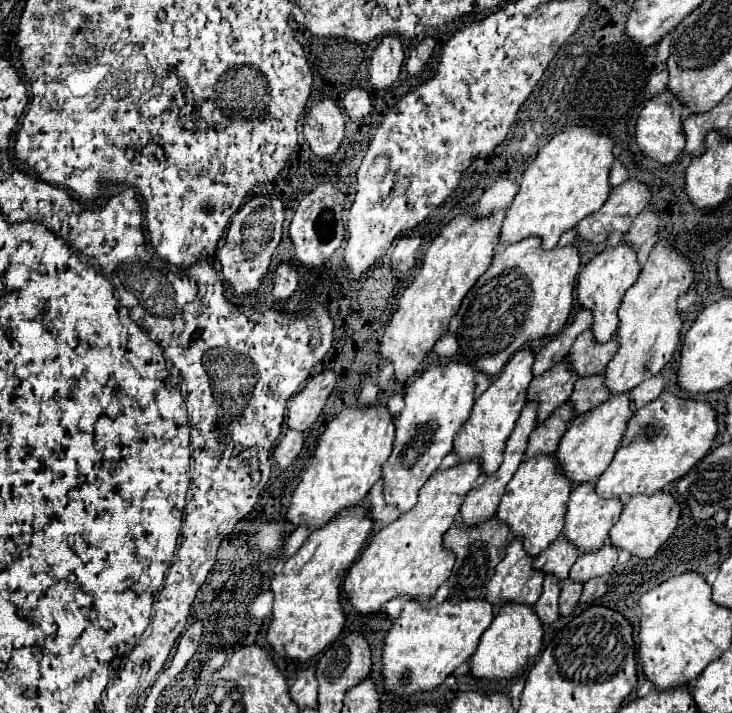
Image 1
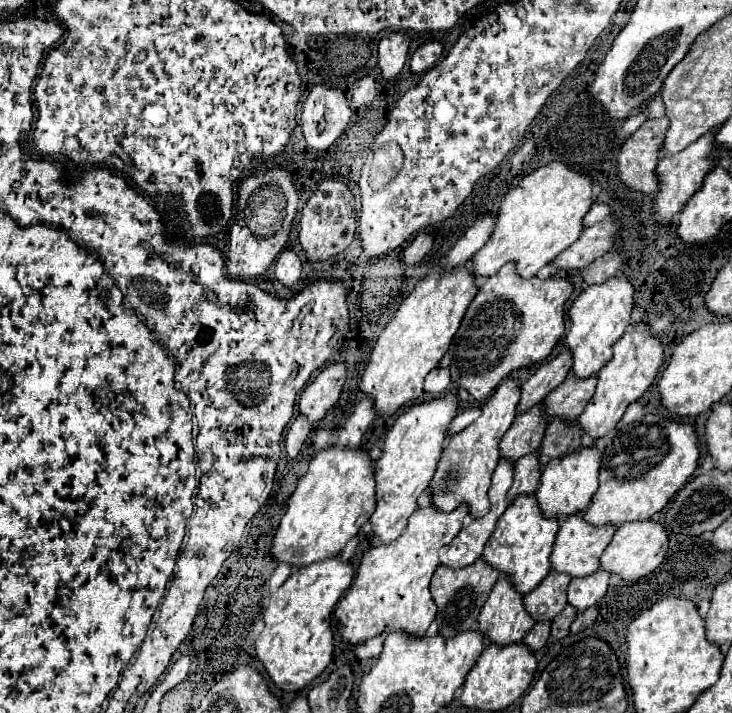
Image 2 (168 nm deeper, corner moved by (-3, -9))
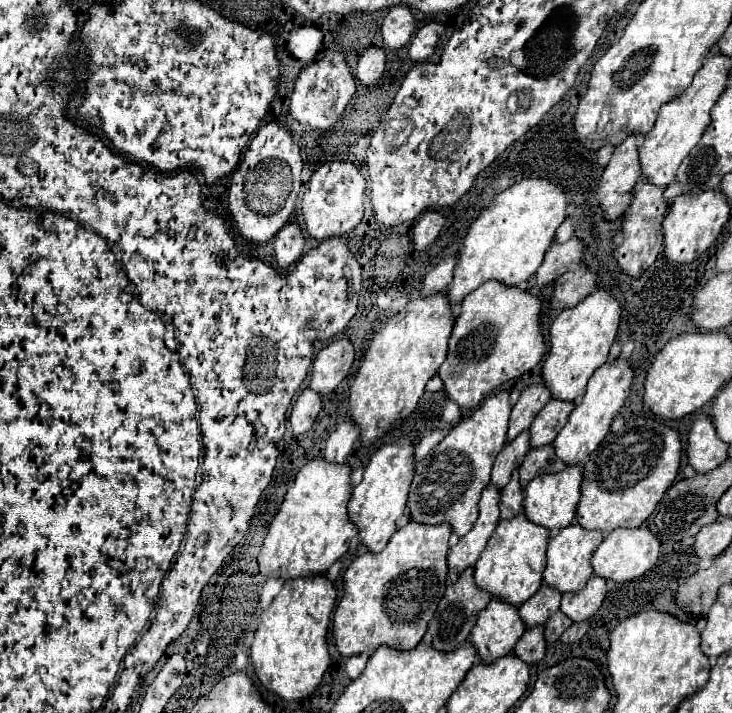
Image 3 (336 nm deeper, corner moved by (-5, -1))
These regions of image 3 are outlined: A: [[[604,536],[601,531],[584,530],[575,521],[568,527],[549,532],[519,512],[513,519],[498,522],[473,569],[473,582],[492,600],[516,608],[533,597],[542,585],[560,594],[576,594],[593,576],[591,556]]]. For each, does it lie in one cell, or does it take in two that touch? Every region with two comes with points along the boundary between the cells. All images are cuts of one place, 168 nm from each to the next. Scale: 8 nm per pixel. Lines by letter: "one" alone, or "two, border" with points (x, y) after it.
A: two, border (550, 532), (547, 539), (545, 563), (541, 576), (543, 584)

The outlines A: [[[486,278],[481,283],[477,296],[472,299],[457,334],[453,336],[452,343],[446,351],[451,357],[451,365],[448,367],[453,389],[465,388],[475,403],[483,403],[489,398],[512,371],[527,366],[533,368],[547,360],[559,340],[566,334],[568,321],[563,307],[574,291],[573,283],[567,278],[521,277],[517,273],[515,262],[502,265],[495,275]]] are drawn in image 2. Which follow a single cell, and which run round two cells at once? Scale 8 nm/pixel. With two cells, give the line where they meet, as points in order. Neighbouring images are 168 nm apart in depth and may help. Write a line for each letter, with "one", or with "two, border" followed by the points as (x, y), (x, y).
A: one

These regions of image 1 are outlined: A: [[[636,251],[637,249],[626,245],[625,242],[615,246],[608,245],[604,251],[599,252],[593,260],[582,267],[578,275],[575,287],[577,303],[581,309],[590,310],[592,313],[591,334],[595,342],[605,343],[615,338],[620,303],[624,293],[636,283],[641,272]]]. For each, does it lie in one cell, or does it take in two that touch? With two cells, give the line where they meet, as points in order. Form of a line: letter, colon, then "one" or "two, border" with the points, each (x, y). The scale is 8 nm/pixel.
A: one

